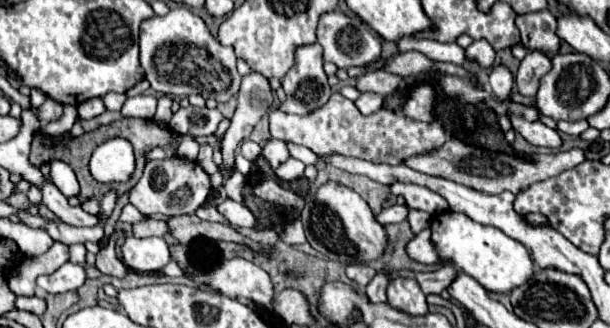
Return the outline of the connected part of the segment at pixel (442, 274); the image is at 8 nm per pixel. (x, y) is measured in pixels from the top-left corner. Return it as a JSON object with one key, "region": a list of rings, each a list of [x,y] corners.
{"region":[[[445,265],[439,271],[427,271],[427,273],[415,273],[415,271],[399,271],[399,273],[391,273],[391,279],[395,275],[405,275],[405,277],[413,277],[417,279],[417,283],[421,285],[423,293],[441,293],[449,287],[449,283],[453,283],[453,279],[457,277],[457,269],[453,265]]]}

